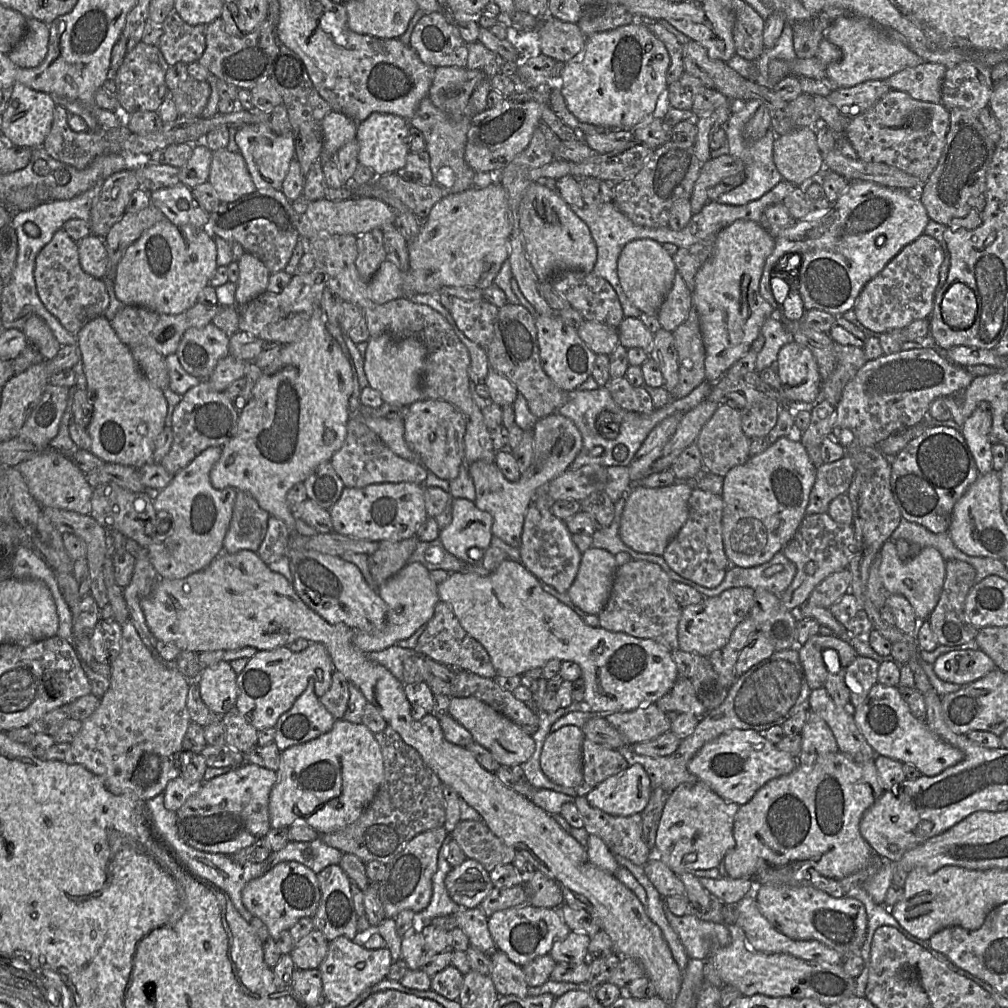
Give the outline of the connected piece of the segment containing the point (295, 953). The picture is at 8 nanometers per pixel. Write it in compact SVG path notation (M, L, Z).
M314 929L294 944L290 952L294 967L302 970L317 969L327 954L328 943L322 932Z

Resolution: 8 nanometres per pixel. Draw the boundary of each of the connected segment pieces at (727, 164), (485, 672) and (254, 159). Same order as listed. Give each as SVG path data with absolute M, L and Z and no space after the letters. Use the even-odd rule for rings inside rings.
M732 155L712 157L701 165L700 174L695 182L690 205L693 214L699 213L710 202L708 191L726 178L744 172L744 162Z
M442 600L435 606L434 614L426 624L426 628L419 637L414 650L418 654L424 654L447 666L458 666L462 670L484 678L495 679L497 677L496 670L486 649L465 631L451 606Z
M244 125L238 128L235 140L256 189L281 190L290 163L295 158L293 134L281 136L274 134L264 125Z

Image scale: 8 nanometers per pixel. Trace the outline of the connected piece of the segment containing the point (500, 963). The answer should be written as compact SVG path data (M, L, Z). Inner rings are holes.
M496 949L490 956L491 978L499 996L515 995L519 998L528 996L528 985L523 968L514 964L508 956Z

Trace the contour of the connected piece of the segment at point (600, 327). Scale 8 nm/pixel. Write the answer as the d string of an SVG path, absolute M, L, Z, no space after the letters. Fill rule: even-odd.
M585 320L577 331L595 354L610 355L620 344L617 328L599 322Z

